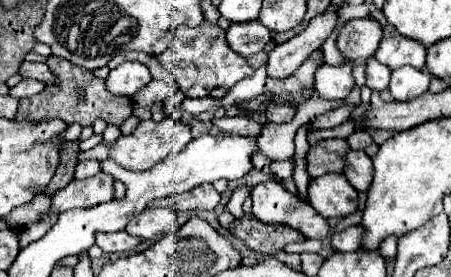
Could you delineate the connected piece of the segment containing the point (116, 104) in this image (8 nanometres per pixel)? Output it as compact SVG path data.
M50 56L46 64L58 76L58 82L46 86L36 96L22 98L20 104L18 104L16 120L52 120L52 118L60 118L66 124L78 122L80 126L92 126L96 118L102 118L108 124L120 126L132 114L132 106L134 106L132 98L116 96L116 94L108 92L104 80L96 78L90 70L80 68L80 66L72 64L70 60L60 60L58 56Z

